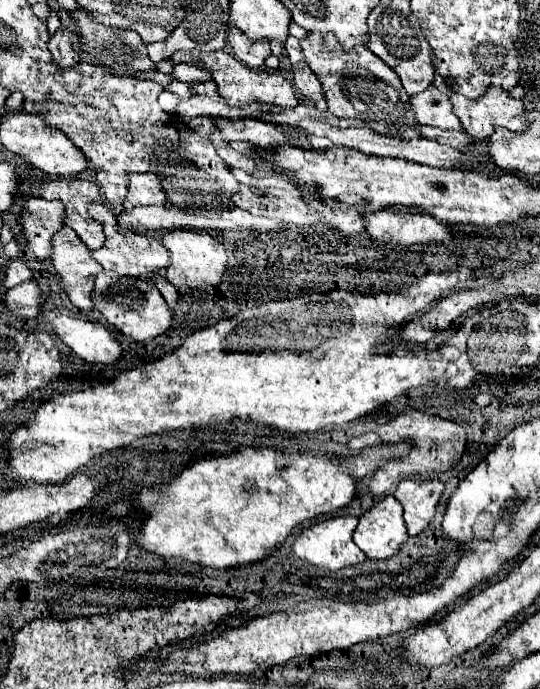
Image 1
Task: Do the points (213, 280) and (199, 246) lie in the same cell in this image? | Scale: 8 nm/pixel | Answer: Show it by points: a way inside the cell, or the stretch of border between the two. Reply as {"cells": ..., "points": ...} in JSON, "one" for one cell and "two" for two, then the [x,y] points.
{"cells":"one","points":[[204,267]]}

